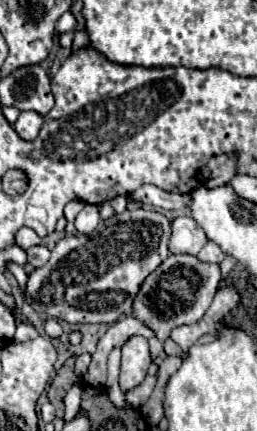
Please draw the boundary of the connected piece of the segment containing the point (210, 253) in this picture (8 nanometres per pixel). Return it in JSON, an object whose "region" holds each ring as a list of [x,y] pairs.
{"region":[[[208,242],[196,256],[204,262],[218,262],[218,264],[226,258],[226,254],[222,252],[222,248],[216,242]]]}

